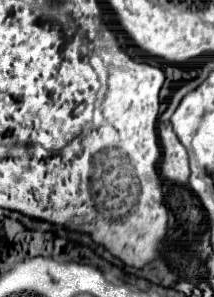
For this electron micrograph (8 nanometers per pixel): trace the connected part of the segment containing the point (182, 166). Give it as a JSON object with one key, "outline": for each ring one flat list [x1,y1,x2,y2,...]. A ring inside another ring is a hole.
{"outline":[[172,98,164,114,158,118,158,136,160,136,160,148,162,148,162,162,160,162,160,174,166,180,172,180,176,184,186,184,190,176,188,168,188,154,186,148,180,144,176,134,170,126,170,116,178,106,178,98]]}

